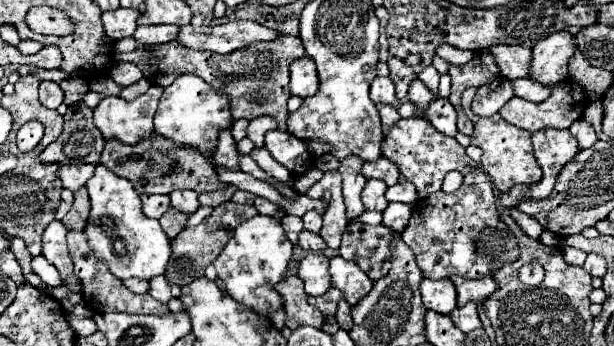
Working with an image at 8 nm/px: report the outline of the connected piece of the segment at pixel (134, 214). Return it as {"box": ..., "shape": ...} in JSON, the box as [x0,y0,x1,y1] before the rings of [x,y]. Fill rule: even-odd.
{"box":[84,164,170,280],"shape":[[[98,164],[86,188],[90,194],[90,216],[84,234],[94,256],[102,260],[120,280],[150,280],[158,274],[164,274],[166,264],[170,260],[170,240],[164,236],[164,230],[160,228],[158,220],[144,216],[140,196],[136,194],[132,182],[122,180],[106,166]]]}

